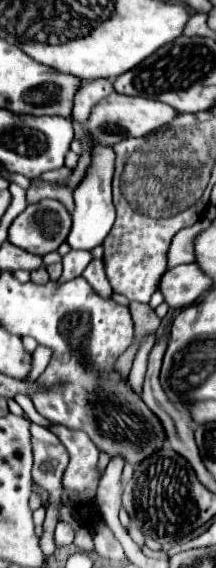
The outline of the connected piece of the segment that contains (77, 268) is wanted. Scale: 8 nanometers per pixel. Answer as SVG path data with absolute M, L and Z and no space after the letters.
M71 250L62 257L63 271L59 284L67 282L81 276L87 265L92 261L92 255L89 251Z

